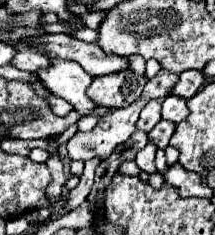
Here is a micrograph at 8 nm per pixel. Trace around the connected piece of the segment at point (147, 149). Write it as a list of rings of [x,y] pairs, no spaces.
[[[146,144],[138,154],[136,154],[136,164],[140,170],[152,174],[154,170],[154,154],[156,154],[156,146],[154,144]]]

